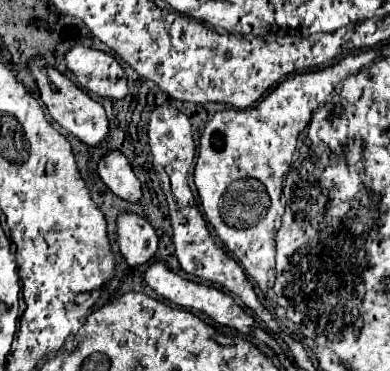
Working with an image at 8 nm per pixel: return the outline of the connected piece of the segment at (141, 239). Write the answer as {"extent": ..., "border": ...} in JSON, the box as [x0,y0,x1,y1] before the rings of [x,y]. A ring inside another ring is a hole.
{"extent":[116,212,158,266],"border":[[[120,212],[116,218],[116,242],[130,266],[148,262],[158,250],[158,236],[150,222],[134,212]]]}

